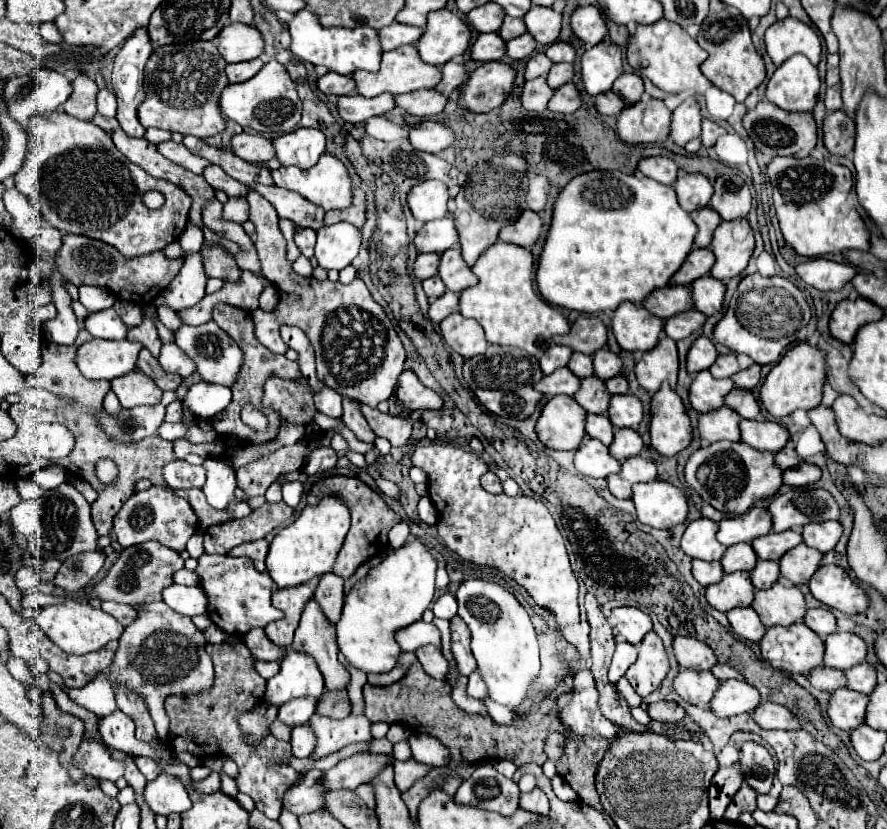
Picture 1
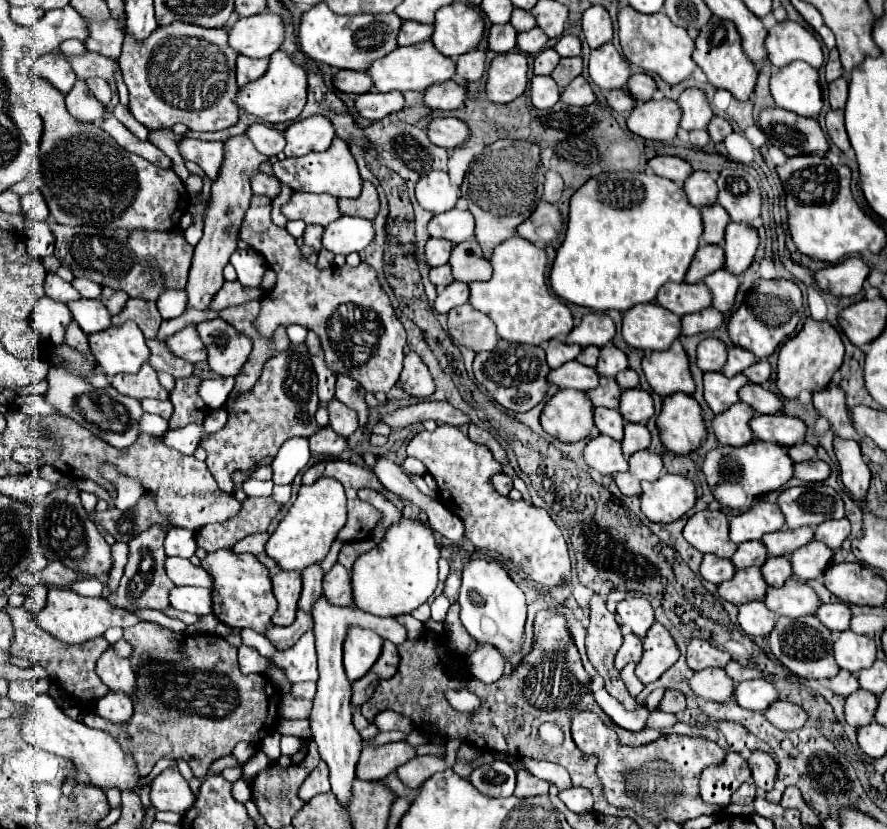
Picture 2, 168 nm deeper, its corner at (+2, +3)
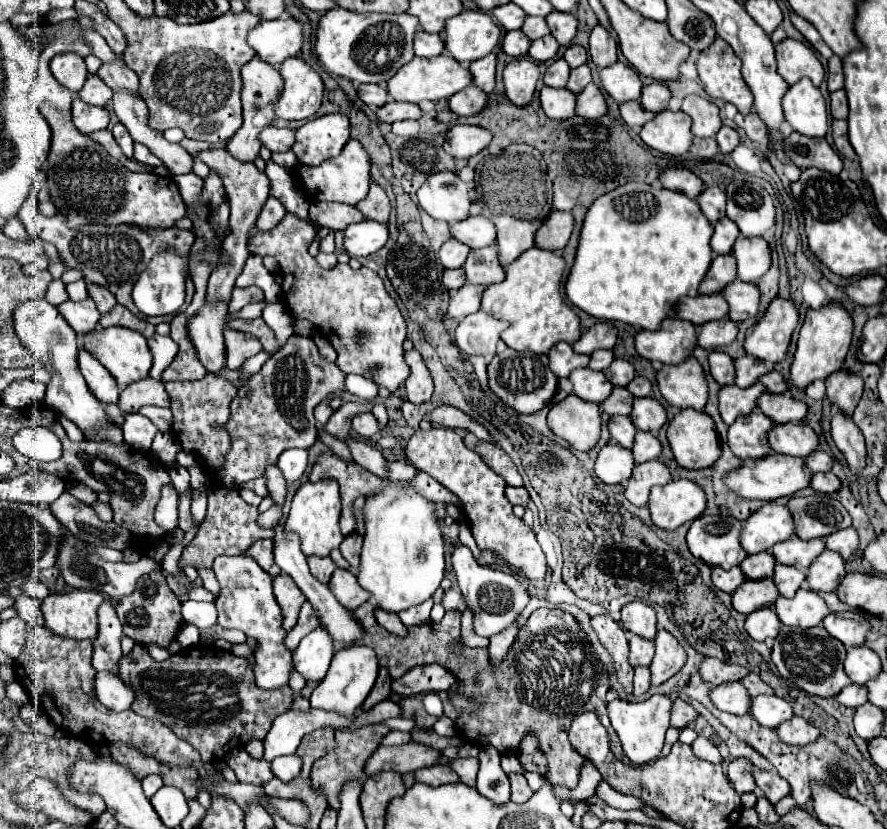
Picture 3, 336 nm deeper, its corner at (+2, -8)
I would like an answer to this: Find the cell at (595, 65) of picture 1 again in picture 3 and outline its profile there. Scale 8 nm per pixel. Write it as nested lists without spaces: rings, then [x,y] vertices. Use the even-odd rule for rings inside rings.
[[[615,61],[613,65],[605,67],[599,71],[601,85],[603,89],[615,99],[615,103],[625,103],[625,101],[635,101],[641,95],[641,79],[639,73],[621,61]]]

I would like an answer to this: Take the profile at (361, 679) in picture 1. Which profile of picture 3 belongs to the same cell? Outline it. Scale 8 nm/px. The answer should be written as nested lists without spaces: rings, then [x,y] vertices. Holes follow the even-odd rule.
[[[365,725],[365,727],[353,729],[353,731],[349,731],[349,729],[339,729],[339,731],[335,731],[335,747],[333,747],[325,757],[321,757],[321,759],[313,765],[313,771],[311,771],[311,785],[313,785],[313,789],[315,789],[317,793],[321,793],[321,795],[327,799],[329,807],[339,809],[339,799],[337,799],[337,795],[339,795],[339,791],[341,791],[341,787],[343,787],[343,783],[345,783],[347,779],[351,779],[351,777],[355,777],[355,779],[359,779],[359,781],[365,779],[365,775],[363,775],[363,765],[365,765],[367,757],[379,747],[381,737],[383,737],[385,733],[389,733],[389,729],[383,727],[383,725]]]

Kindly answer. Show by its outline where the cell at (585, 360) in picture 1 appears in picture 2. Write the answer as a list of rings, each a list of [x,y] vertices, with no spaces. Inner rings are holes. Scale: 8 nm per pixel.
[[[587,346],[587,348],[583,348],[583,352],[579,354],[577,360],[585,366],[595,366],[597,360],[599,360],[599,352],[601,352],[599,346]]]

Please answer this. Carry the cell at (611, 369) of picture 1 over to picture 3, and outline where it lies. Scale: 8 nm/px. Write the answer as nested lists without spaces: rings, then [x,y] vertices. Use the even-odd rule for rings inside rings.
[[[615,359],[613,365],[607,367],[603,373],[611,381],[611,385],[615,385],[615,387],[625,387],[635,377],[633,365],[627,363],[627,361],[623,361],[623,359]]]

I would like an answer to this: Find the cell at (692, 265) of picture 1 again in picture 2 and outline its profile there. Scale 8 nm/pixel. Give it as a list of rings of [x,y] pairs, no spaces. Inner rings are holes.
[[[703,244],[693,262],[691,262],[691,268],[687,272],[687,278],[685,282],[689,284],[695,284],[695,282],[701,282],[705,276],[721,270],[725,264],[725,250],[721,246],[713,246],[713,244]]]

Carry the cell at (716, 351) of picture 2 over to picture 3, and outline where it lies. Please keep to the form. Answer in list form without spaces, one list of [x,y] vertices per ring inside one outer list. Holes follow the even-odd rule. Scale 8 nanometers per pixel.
[[[713,351],[709,355],[709,373],[719,385],[731,385],[735,381],[735,367],[733,359],[727,353]]]

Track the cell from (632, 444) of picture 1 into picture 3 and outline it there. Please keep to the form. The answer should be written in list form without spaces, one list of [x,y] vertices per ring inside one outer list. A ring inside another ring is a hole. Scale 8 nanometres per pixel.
[[[637,431],[635,445],[633,445],[635,463],[645,463],[645,461],[657,459],[659,453],[661,453],[661,443],[657,441],[657,437],[651,433],[645,433],[645,431]]]

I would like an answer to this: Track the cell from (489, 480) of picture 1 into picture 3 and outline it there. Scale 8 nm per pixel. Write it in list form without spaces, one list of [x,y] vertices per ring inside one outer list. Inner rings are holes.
[[[507,487],[505,495],[511,501],[511,505],[523,505],[525,507],[529,503],[529,493],[525,487]]]

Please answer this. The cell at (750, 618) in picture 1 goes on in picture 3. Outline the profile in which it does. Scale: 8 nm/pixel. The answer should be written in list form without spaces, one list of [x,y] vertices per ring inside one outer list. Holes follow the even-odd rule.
[[[759,609],[747,615],[745,619],[745,631],[749,633],[751,639],[755,641],[767,641],[767,639],[775,639],[777,633],[781,629],[781,621],[777,619],[773,609]]]

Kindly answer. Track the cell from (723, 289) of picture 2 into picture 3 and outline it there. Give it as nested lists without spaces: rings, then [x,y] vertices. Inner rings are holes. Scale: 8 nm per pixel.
[[[735,279],[731,285],[727,285],[721,295],[729,303],[729,319],[731,321],[745,321],[749,317],[755,317],[759,311],[759,289],[757,285],[743,283]]]

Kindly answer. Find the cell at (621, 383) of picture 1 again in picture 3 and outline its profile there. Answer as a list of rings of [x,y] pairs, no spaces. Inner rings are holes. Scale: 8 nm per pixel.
[[[635,377],[629,385],[627,385],[629,393],[633,397],[649,397],[651,395],[651,383],[645,377]]]

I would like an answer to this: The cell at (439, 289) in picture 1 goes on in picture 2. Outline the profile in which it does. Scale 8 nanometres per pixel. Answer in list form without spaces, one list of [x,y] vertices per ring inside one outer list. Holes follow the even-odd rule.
[[[445,264],[445,266],[439,266],[439,268],[431,268],[429,280],[431,280],[437,288],[445,288],[445,286],[451,284],[455,278],[451,276],[451,266]]]

